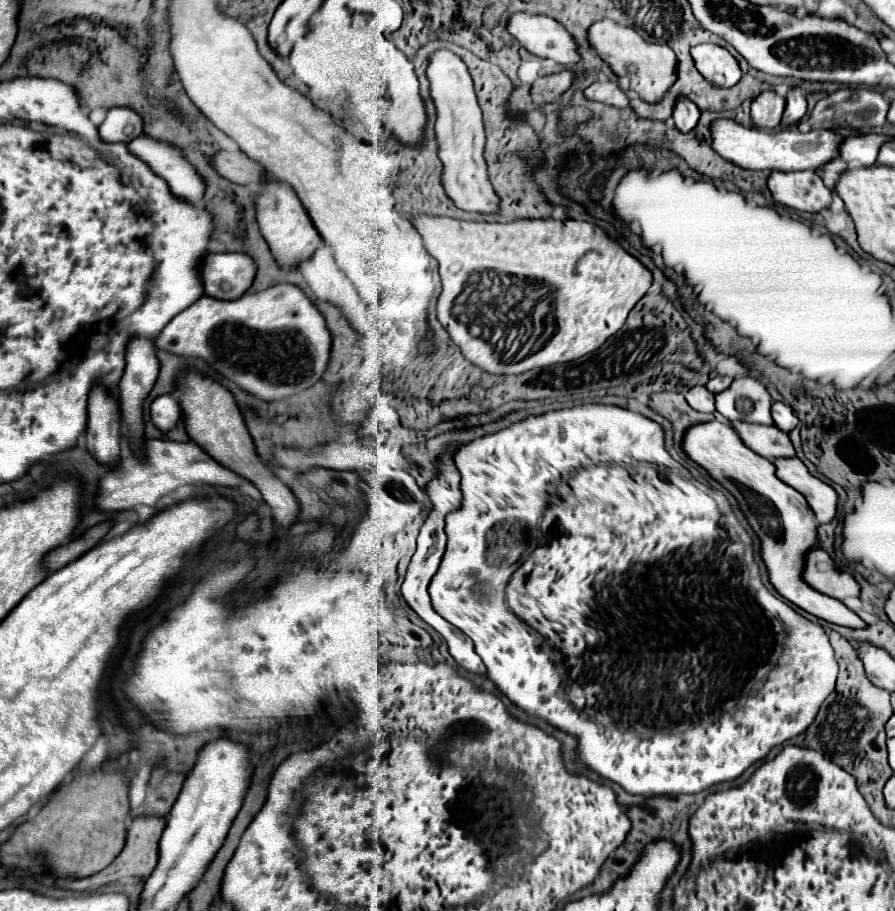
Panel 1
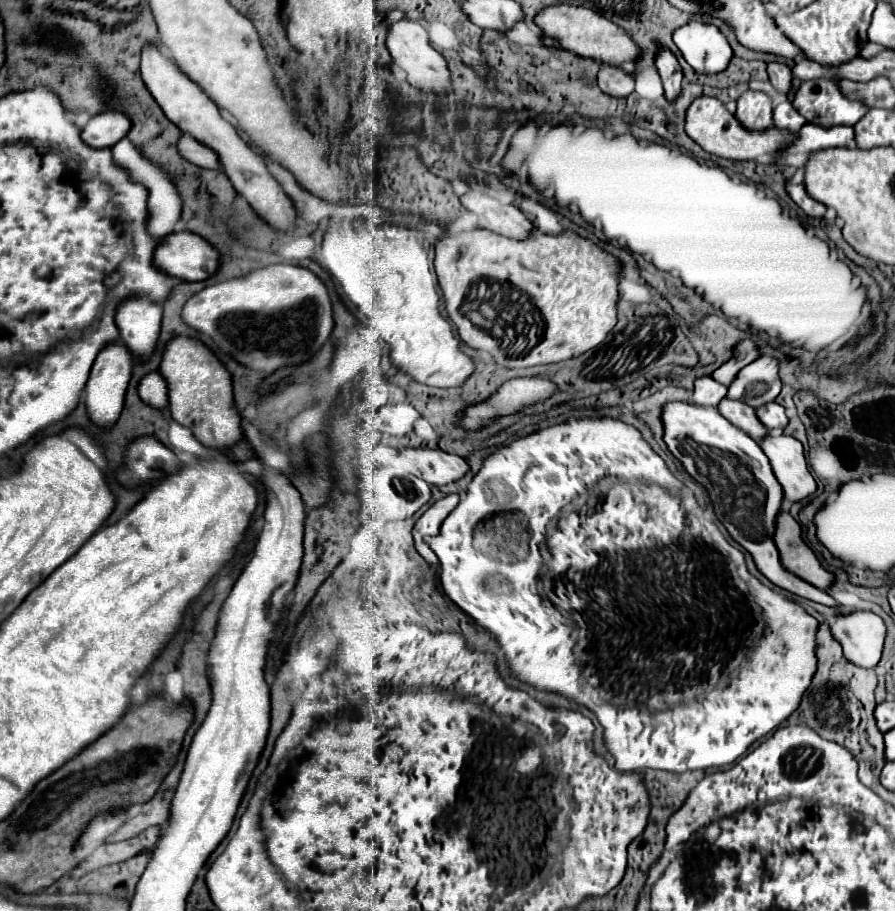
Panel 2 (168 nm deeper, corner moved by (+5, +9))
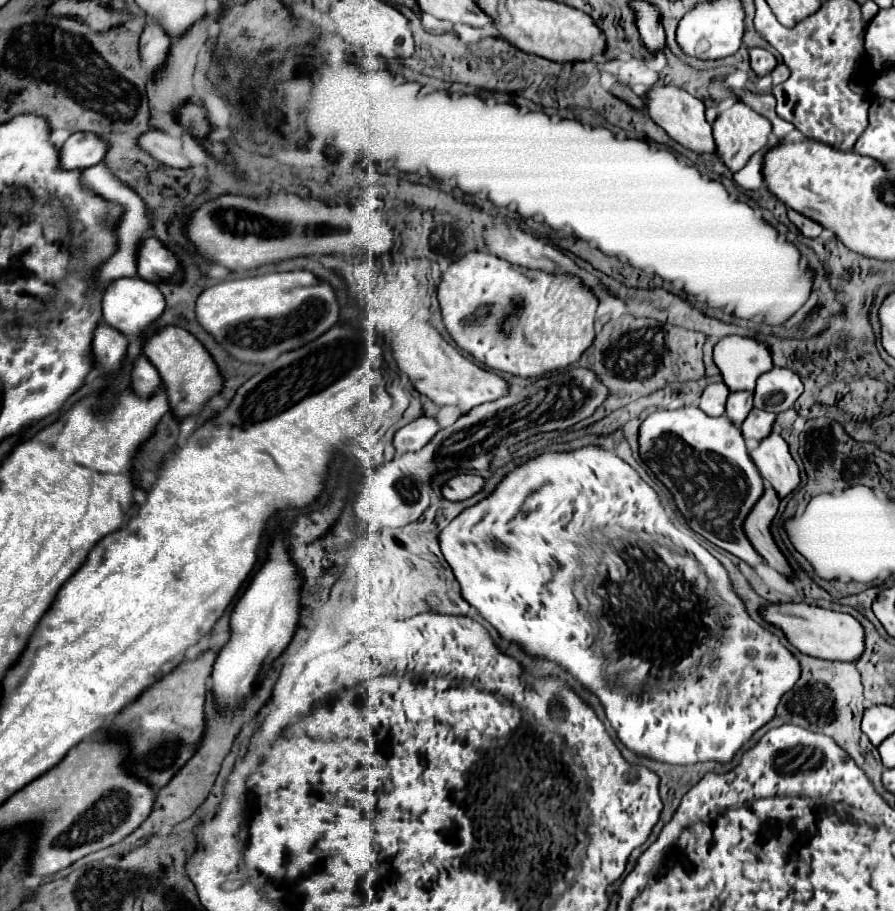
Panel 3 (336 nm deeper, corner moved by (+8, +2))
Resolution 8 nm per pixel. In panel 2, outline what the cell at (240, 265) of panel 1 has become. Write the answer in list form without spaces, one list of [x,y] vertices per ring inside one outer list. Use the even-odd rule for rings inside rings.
[[[172,233],[162,239],[154,263],[164,273],[182,281],[206,281],[220,269],[220,253],[194,233]]]

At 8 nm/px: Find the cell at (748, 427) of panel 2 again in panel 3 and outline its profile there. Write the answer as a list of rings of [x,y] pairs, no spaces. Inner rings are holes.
[[[749,390],[729,392],[725,414],[735,426],[741,426],[741,422],[747,418],[751,408],[753,408],[753,392],[749,392]]]

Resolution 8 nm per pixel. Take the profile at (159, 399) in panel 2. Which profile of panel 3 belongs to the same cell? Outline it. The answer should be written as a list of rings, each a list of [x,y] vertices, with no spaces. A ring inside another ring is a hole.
[[[139,356],[133,362],[131,386],[137,392],[137,396],[151,396],[161,386],[159,372],[149,364],[149,360],[145,356]]]

